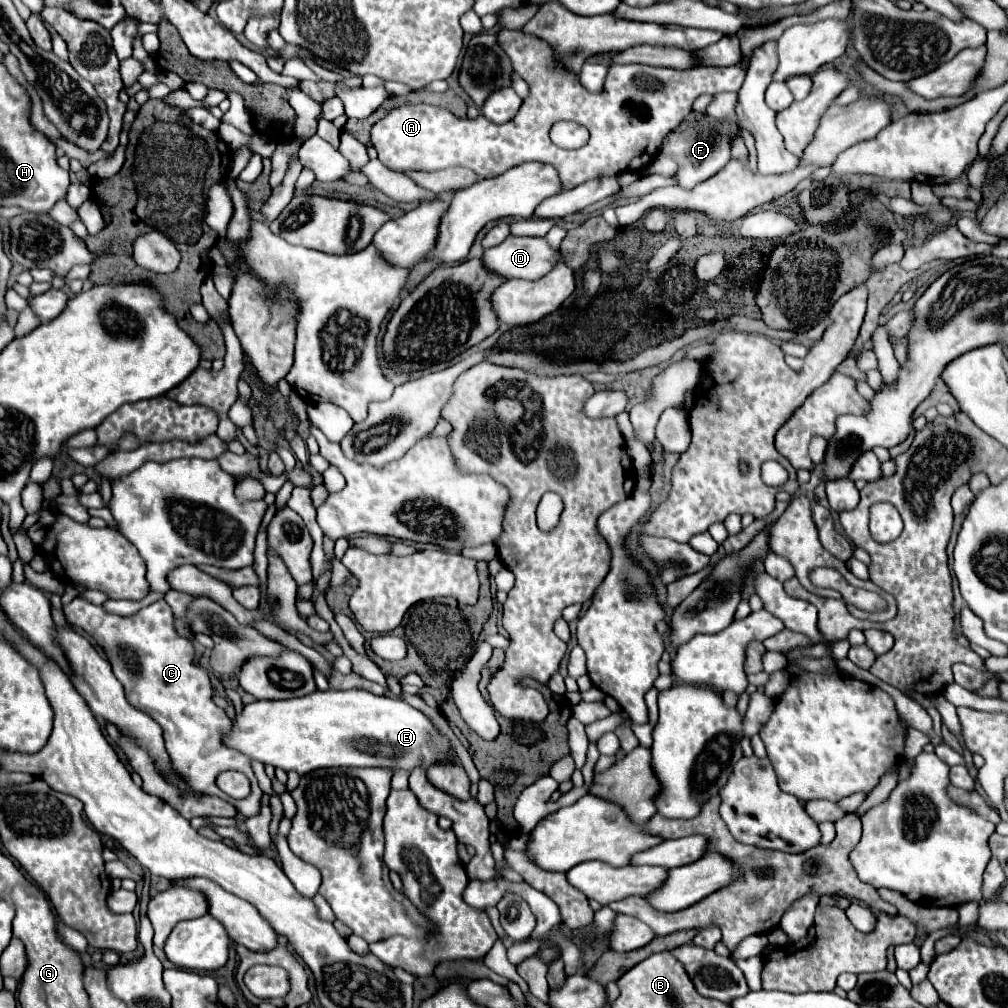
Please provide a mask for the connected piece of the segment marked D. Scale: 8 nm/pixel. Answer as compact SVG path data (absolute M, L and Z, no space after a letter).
M508 237L482 255L484 267L506 279L542 277L558 259L562 257L540 237Z

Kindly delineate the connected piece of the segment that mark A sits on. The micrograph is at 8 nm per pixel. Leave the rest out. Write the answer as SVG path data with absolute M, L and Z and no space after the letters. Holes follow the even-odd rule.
M500 29L498 45L504 49L504 53L510 57L514 71L528 83L530 95L524 99L522 107L518 109L516 117L504 125L494 125L486 117L476 119L460 119L446 107L434 107L434 105L402 105L392 109L384 119L380 119L372 127L372 145L378 151L378 159L392 171L440 171L448 167L468 167L476 171L482 179L486 177L498 177L502 171L508 171L520 163L526 161L538 161L552 165L560 173L560 181L564 189L574 189L576 185L594 179L604 177L608 173L622 173L622 171L638 171L646 167L654 155L658 153L658 145L662 143L664 135L680 125L680 121L690 113L690 107L696 97L704 93L720 93L720 91L738 91L742 87L742 81L746 77L746 69L750 63L750 57L730 67L700 67L700 69L666 69L666 67L650 67L650 65L612 65L606 75L606 85L600 93L588 93L584 85L580 85L578 75L568 71L564 65L556 61L556 51L552 51L552 45L548 41L524 33L522 29ZM556 121L576 121L584 125L590 131L590 141L576 151L566 151L556 147L548 131Z

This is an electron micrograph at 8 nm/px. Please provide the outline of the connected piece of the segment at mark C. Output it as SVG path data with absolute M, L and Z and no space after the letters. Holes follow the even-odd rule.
M76 597L68 605L64 605L64 615L70 625L84 629L102 647L114 669L116 679L126 691L128 703L148 713L162 727L166 751L170 755L172 767L180 773L180 777L198 793L214 795L232 803L242 817L260 813L262 789L258 787L250 759L222 745L220 737L232 727L232 721L220 707L214 705L214 691L210 687L208 673L192 663L192 641L176 633L174 617L168 603L156 601L130 617L120 617L106 613L102 607L92 605L82 597ZM222 771L244 773L250 779L252 795L238 801L220 791L216 785L216 777Z

